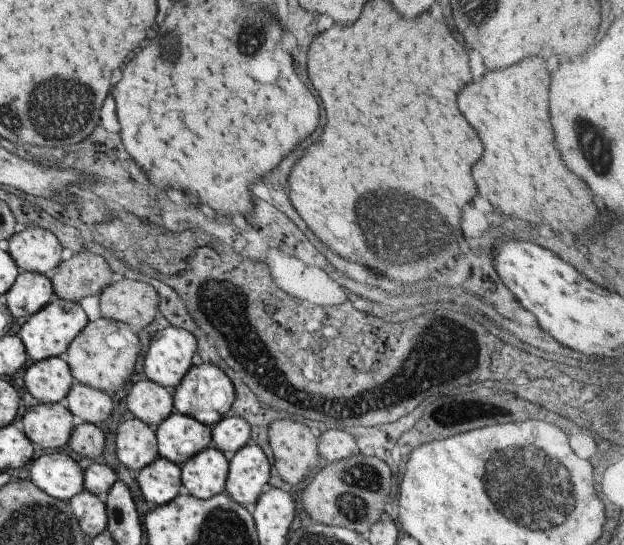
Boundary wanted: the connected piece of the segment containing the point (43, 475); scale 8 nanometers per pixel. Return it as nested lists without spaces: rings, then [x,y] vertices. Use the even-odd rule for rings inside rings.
[[[45,454],[33,460],[31,480],[47,494],[69,501],[84,490],[84,470],[67,454]]]

